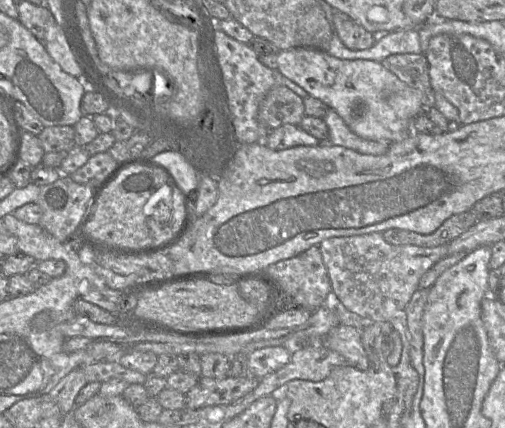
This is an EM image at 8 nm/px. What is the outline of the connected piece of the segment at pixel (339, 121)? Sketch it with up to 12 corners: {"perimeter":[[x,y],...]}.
{"perimeter":[[329,108],[323,120],[328,142],[362,154],[384,154],[391,140],[367,140],[353,133]]}

